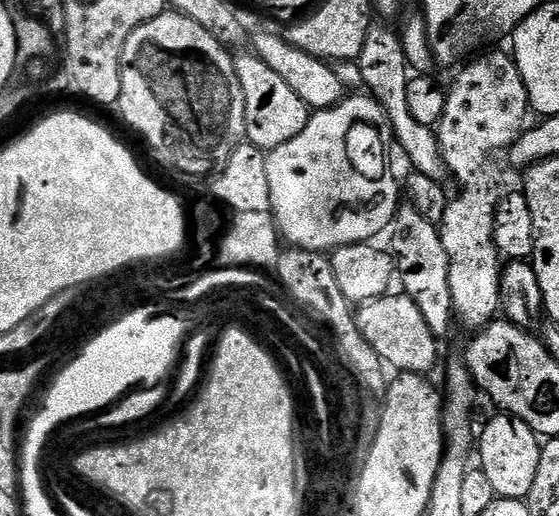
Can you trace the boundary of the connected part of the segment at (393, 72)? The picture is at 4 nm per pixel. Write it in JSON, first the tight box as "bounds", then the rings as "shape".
{"bounds":[357,21,448,180],"shape":[[[382,21],[371,22],[368,37],[364,37],[364,49],[360,49],[357,57],[364,88],[374,96],[384,113],[388,113],[393,142],[402,146],[403,153],[410,158],[410,163],[414,166],[411,168],[424,177],[445,180],[448,168],[438,148],[435,128],[420,125],[420,121],[416,121],[416,117],[412,117],[408,109],[408,81],[412,78],[412,72],[409,63],[406,62],[401,34],[395,28],[393,31],[392,28],[378,22]]]}

